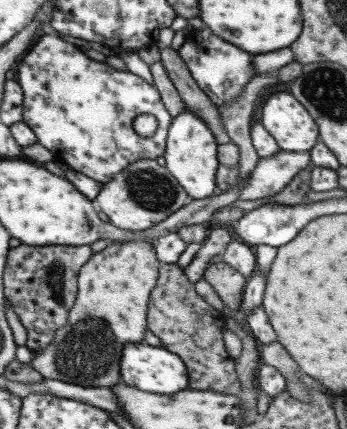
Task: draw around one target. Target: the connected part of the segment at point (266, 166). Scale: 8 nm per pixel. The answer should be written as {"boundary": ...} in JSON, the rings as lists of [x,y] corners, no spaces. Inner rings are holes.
{"boundary":[[[277,149],[272,155],[258,157],[247,186],[240,191],[241,200],[257,200],[277,194],[304,168],[310,165],[308,151],[289,152]]]}

